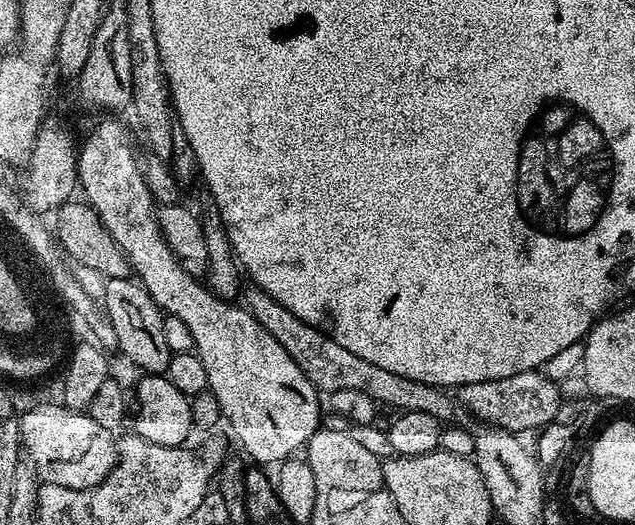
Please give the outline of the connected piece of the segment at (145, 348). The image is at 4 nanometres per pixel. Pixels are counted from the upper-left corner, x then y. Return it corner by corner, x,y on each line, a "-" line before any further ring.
116,278
106,280
104,284
104,302
106,303
106,320
114,331
114,340
118,348
146,374
165,374
171,358
168,341
164,338
162,325
164,313
141,283
134,278

